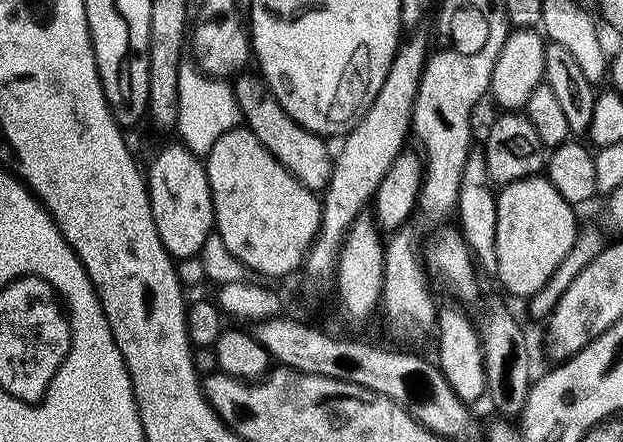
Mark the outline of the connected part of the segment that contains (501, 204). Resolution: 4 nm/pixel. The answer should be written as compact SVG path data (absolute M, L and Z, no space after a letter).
M545 176L510 182L496 197L496 268L494 273L511 294L530 296L553 276L557 264L573 248L577 233L576 211L549 184Z

